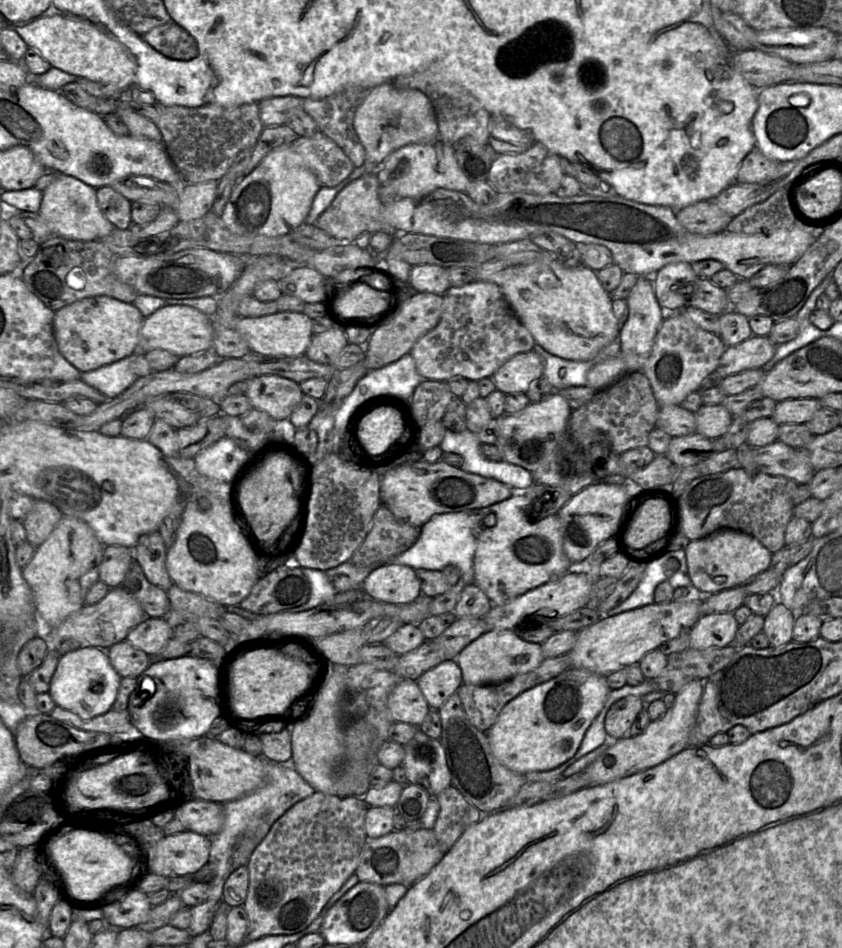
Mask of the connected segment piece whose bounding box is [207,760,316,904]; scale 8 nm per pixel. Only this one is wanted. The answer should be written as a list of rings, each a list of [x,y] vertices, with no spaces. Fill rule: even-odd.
[[[266,760],[266,781],[253,792],[224,805],[224,824],[222,829],[211,838],[209,864],[214,871],[214,879],[209,884],[210,892],[207,901],[218,901],[222,904],[223,886],[234,871],[231,866],[231,855],[239,837],[243,833],[254,833],[259,843],[265,838],[273,824],[292,806],[316,791],[305,781],[290,763],[278,763]]]

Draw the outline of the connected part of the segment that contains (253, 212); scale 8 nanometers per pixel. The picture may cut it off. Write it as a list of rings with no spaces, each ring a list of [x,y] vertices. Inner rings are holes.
[[[286,142],[273,148],[249,174],[239,180],[221,219],[232,233],[240,236],[285,236],[305,221],[320,188],[316,175]]]

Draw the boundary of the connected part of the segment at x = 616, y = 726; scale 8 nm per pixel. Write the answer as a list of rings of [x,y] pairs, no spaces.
[[[627,696],[614,703],[604,720],[604,727],[609,740],[623,738],[645,706],[647,705],[639,696]]]

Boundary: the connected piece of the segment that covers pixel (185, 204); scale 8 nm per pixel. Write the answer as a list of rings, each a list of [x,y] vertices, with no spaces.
[[[210,180],[198,184],[185,184],[178,191],[177,214],[179,222],[204,217],[211,211],[219,181]]]

